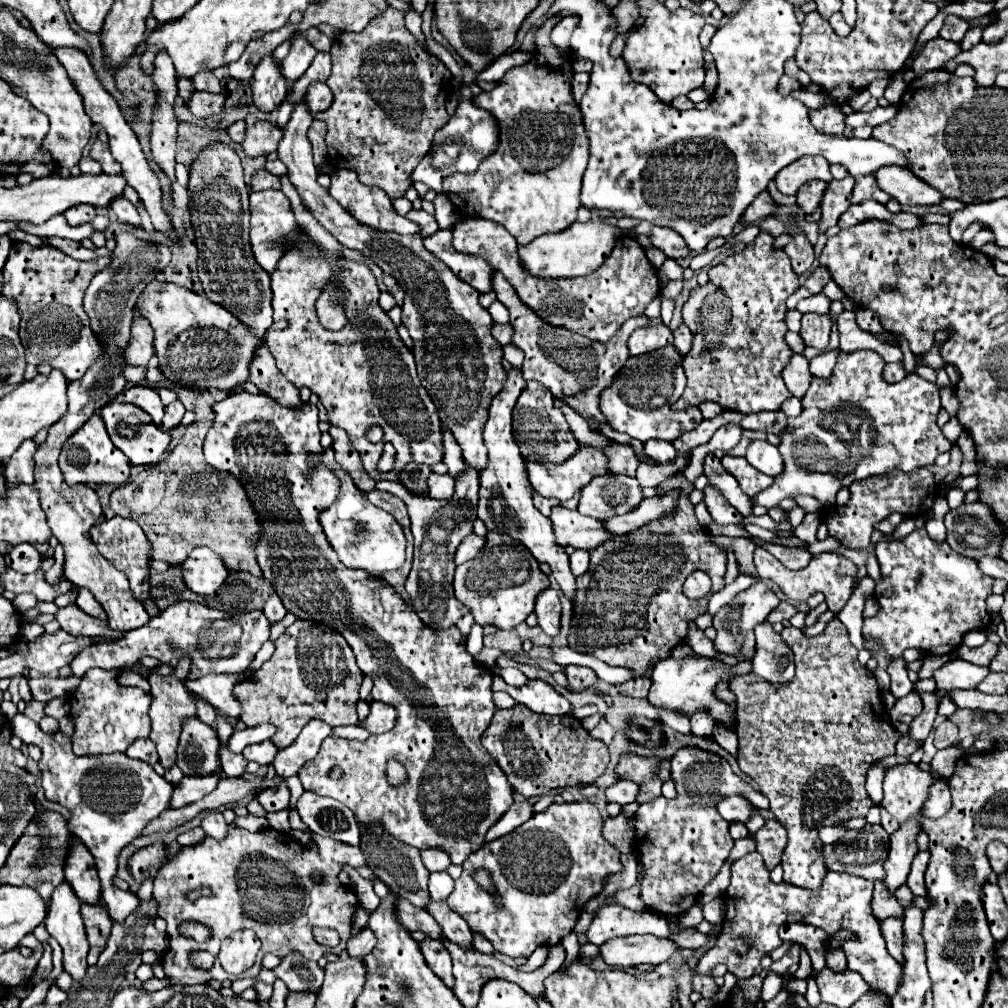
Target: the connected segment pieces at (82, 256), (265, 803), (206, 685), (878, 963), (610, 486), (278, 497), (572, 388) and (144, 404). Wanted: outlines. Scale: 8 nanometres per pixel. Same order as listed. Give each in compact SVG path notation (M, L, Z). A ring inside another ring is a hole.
M45 236L43 242L49 244L49 246L59 248L61 252L65 252L65 254L69 254L73 258L79 258L79 260L93 260L93 258L97 257L112 256L112 251L109 251L106 247L87 250L87 248L81 246L81 242L67 240L67 238L59 238L59 236Z
M279 786L275 790L265 790L257 796L259 804L265 808L265 812L277 812L289 808L289 790L287 786Z
M211 674L211 676L203 676L203 678L196 680L188 680L185 685L190 692L205 698L221 714L225 714L229 718L237 718L239 712L241 712L241 704L237 704L231 690L241 678L243 678L243 674L237 676L237 678L235 676L215 676L215 674Z
M751 852L731 864L731 882L723 894L723 930L717 938L717 944L699 960L699 966L693 972L693 976L709 976L709 972L717 964L725 964L727 970L737 978L749 978L759 968L761 958L769 956L775 948L779 948L779 926L783 922L803 922L825 930L829 936L833 936L837 930L855 932L859 940L847 940L847 944L843 944L843 952L849 962L847 966L859 972L863 980L871 984L873 990L893 996L901 982L901 966L889 956L885 948L885 940L879 930L879 920L871 912L871 896L871 880L831 870L823 878L823 886L819 890L805 890L785 882L773 884L769 880L769 872L759 852Z
M603 474L583 488L577 510L583 516L605 520L615 514L627 514L639 502L641 488L637 478Z
M233 392L223 402L217 402L213 410L215 424L205 438L205 458L211 466L235 474L243 482L259 516L263 516L261 542L255 546L255 552L265 580L273 584L287 612L295 614L299 620L321 622L337 630L349 642L361 672L373 678L373 698L397 710L393 730L371 734L365 742L325 738L319 754L299 768L303 788L343 802L353 810L359 826L379 824L391 836L417 850L443 848L449 852L451 864L463 864L463 860L485 842L487 830L513 804L513 788L507 776L481 746L481 734L487 730L497 710L491 698L491 670L473 662L473 656L465 648L465 636L457 626L443 632L427 628L427 624L419 620L415 608L403 602L383 578L367 576L361 568L343 566L331 544L327 544L327 536L323 536L319 524L319 512L337 498L339 480L323 466L317 466L315 472L309 474L309 456L319 456L323 452L319 444L321 430L317 428L317 406L301 402L299 408L283 408L283 404L275 404L275 400L265 394ZM391 758L399 760L409 774L407 782L399 788L387 784L385 766ZM333 768L341 768L341 780L331 778Z
M495 272L493 276L493 290L497 294L497 300L505 304L505 308L509 310L509 324L515 330L511 344L525 352L525 362L521 368L523 378L537 380L545 388L549 388L557 400L563 400L569 408L581 414L589 422L591 430L597 430L599 424L605 424L607 420L603 420L603 414L599 412L599 392L603 392L603 388L609 388L611 380L615 380L615 374L625 366L629 358L627 338L639 326L661 324L661 318L649 320L647 316L639 316L639 318L627 320L621 326L621 330L609 342L603 344L603 342L587 340L565 328L555 328L545 324L539 316L535 316L535 312L531 312L527 306L521 304L517 292L511 288L511 284L501 272Z
M131 386L121 394L123 402L131 402L139 408L143 408L157 426L161 426L161 418L165 414L165 404L161 402L159 394L155 388L149 386Z

